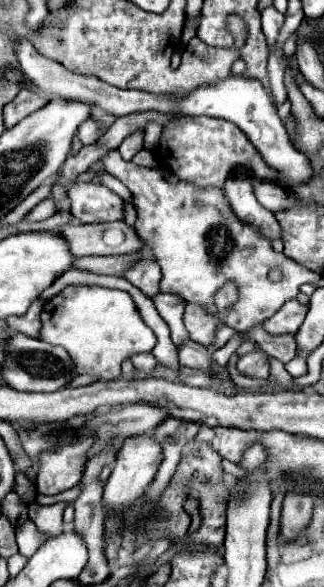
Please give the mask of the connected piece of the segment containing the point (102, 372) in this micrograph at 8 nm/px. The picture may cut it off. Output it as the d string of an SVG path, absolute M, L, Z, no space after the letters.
M68 286L60 294L56 294L52 300L44 302L42 308L42 330L40 340L46 340L48 344L62 346L70 352L72 360L78 366L78 372L82 374L94 374L100 380L114 380L120 376L120 362L128 358L132 352L150 352L156 346L154 332L142 322L138 310L134 308L134 302L128 292L100 288L100 286Z

